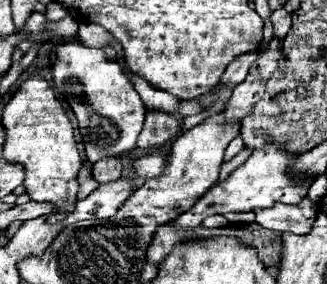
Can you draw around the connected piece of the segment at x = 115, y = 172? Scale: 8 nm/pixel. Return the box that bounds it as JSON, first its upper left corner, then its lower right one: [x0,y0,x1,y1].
[92,158,122,184]

